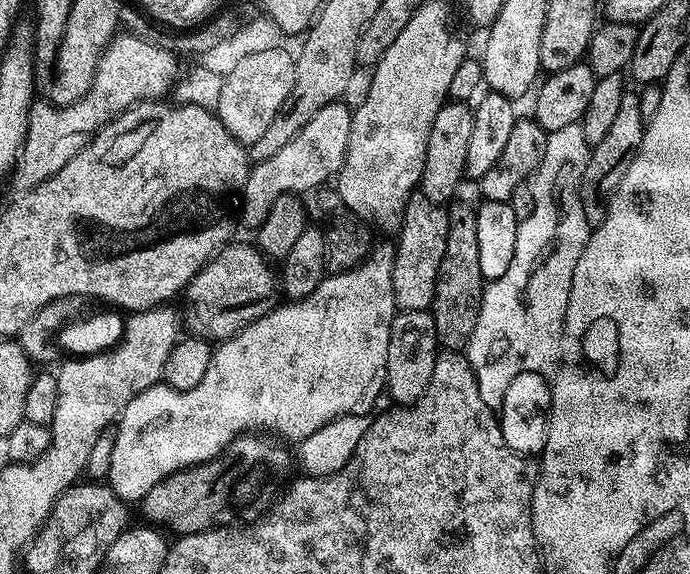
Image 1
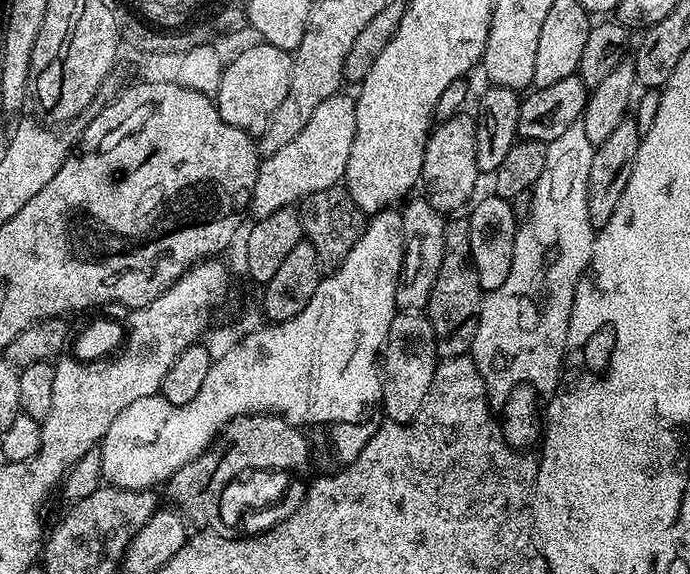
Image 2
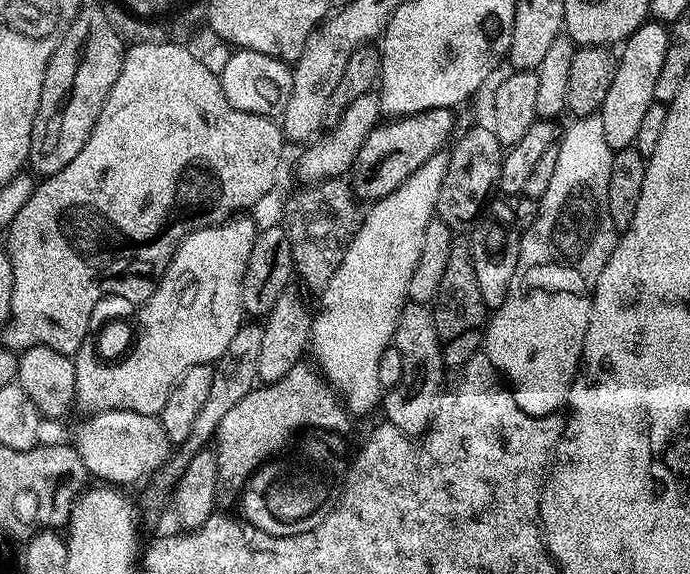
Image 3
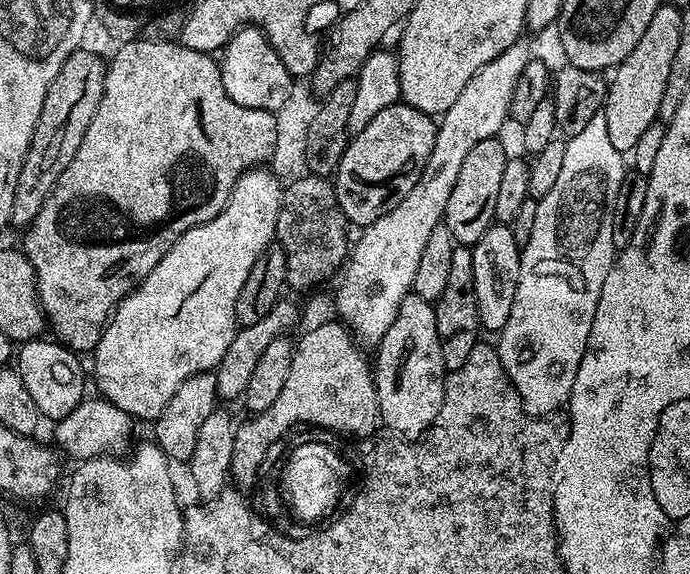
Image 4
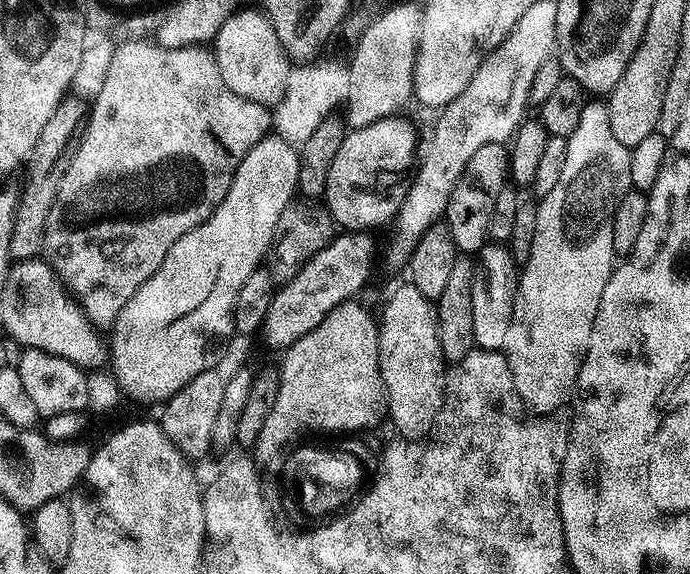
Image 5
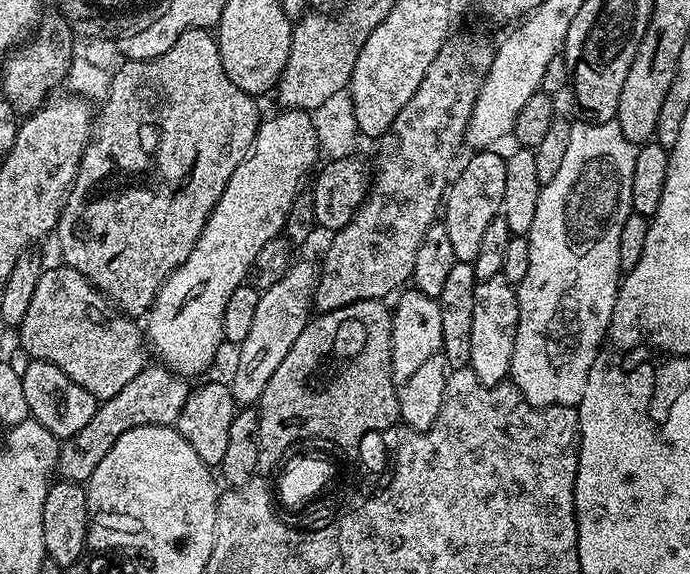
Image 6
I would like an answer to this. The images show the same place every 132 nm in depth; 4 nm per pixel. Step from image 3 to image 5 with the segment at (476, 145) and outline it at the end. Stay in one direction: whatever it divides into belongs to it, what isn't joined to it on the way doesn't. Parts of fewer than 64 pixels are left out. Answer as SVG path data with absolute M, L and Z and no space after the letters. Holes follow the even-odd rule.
M504 144L481 146L470 158L470 162L466 162L466 170L462 170L450 194L446 223L461 253L479 253L488 240L490 214L494 214L494 202L498 202L498 194L502 194L509 179L508 153L509 149Z

